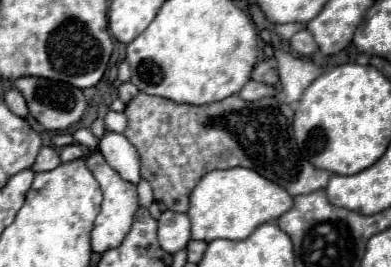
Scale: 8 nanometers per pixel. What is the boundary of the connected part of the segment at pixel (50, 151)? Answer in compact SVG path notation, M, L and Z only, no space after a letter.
M47 145L47 147L41 147L41 151L39 151L39 155L37 155L37 161L35 161L35 165L33 165L33 171L51 171L51 169L55 169L57 165L59 165L61 161L59 161L59 155L57 155L57 151L55 151L55 147L53 145Z

